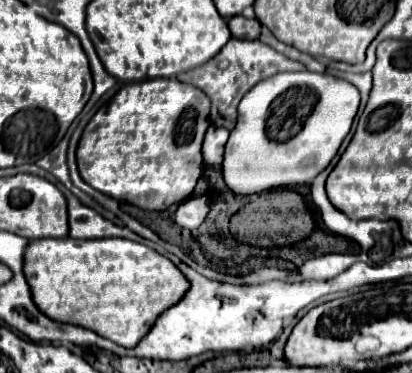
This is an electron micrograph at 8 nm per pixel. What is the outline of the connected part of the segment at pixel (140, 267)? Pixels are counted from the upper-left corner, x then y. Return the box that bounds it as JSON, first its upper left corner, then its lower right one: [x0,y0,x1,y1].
[24,239,190,347]

